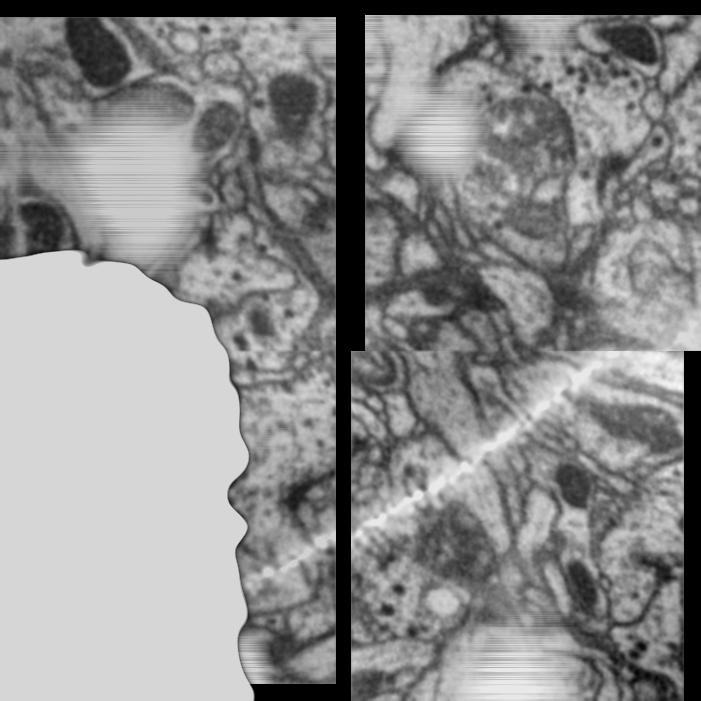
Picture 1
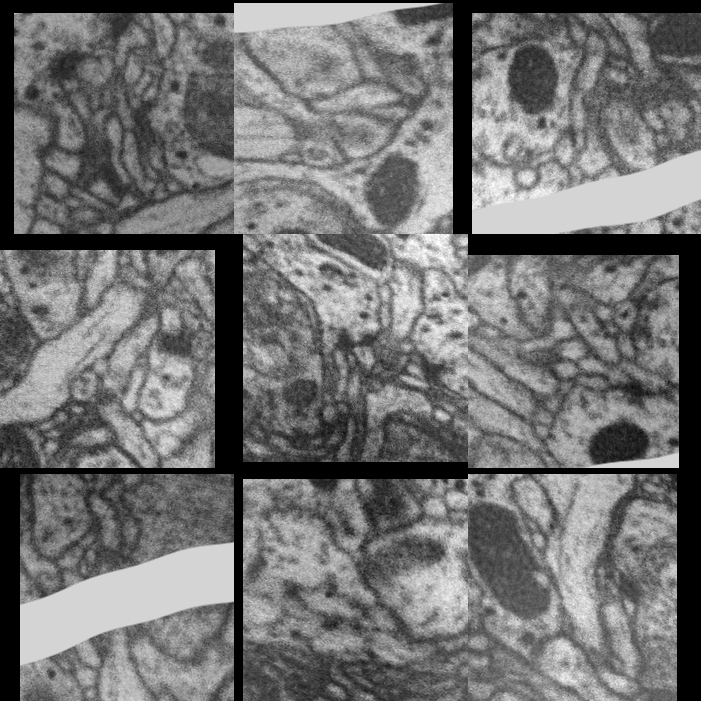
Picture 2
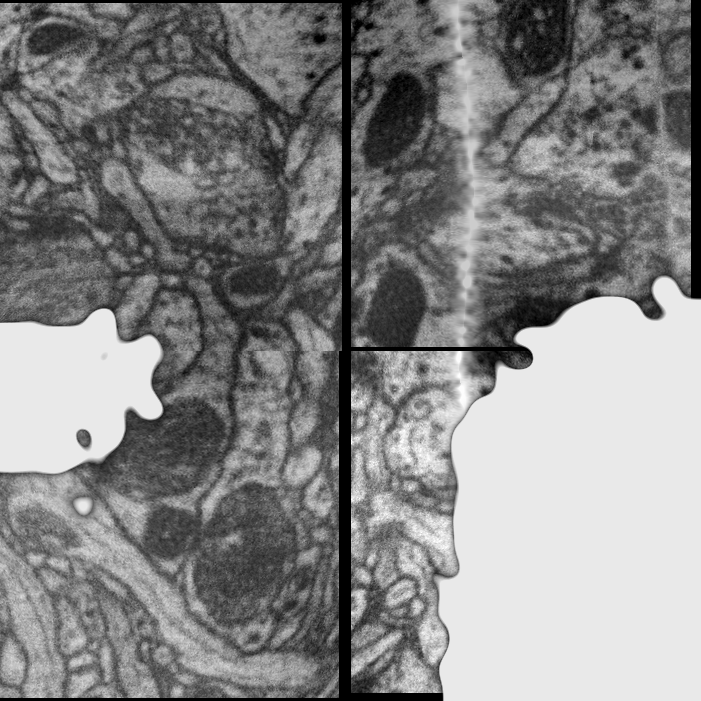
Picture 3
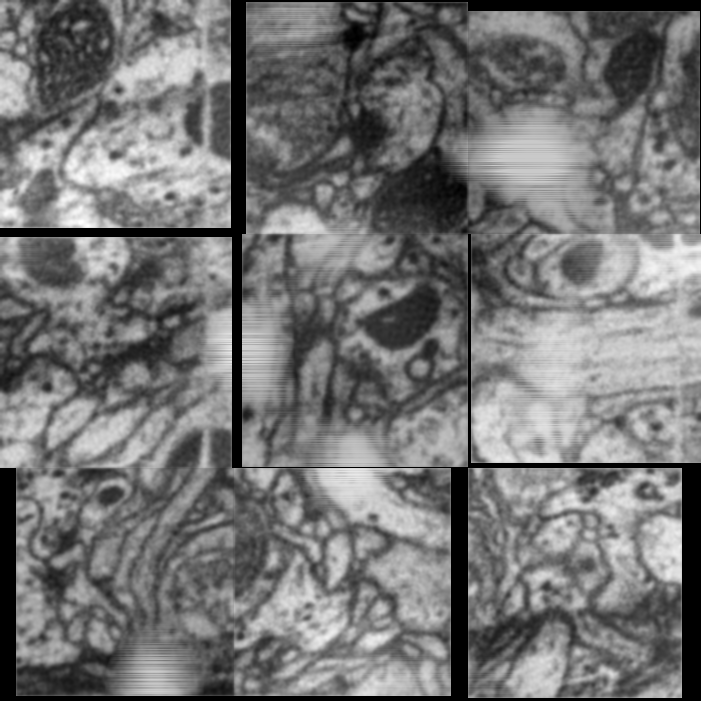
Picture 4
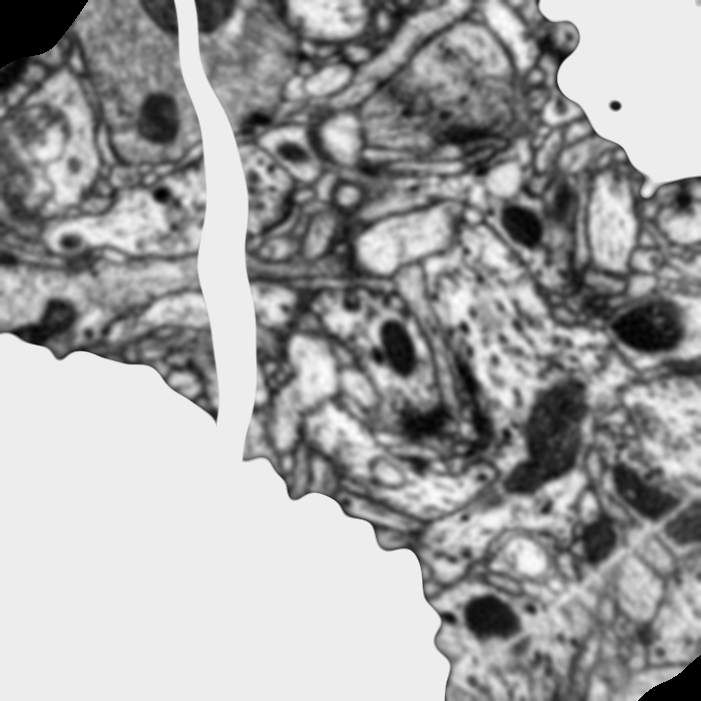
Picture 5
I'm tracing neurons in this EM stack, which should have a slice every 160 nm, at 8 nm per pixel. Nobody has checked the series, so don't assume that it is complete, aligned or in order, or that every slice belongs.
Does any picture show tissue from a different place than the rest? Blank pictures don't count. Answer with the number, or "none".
none

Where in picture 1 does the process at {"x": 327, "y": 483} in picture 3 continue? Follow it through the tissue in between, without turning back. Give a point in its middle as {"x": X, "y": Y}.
{"x": 370, "y": 419}

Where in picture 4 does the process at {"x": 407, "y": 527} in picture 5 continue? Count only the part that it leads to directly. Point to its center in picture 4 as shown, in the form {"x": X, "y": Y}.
{"x": 71, "y": 417}

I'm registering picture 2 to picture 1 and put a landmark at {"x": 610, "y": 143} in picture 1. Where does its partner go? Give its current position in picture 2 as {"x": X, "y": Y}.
{"x": 349, "y": 330}

